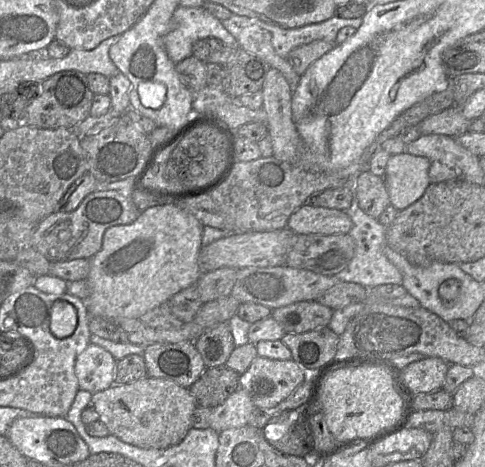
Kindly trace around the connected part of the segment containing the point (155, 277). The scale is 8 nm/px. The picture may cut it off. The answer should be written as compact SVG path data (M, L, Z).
M176 202L148 208L131 224L108 228L103 235L101 249L89 259L90 272L86 281L90 294L82 299L89 314L106 320L139 319L148 311L169 302L179 291L196 285L202 275L198 260L203 228L193 214L180 208Z

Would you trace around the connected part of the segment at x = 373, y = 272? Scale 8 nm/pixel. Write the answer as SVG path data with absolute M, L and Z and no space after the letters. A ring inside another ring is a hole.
M355 198L346 212L353 222L349 234L354 240L355 252L348 266L335 275L338 280L340 282L361 284L366 288L373 288L382 284L402 285L403 277L401 272L389 261L384 252L387 246L387 227L382 225L377 219L366 214L359 207Z

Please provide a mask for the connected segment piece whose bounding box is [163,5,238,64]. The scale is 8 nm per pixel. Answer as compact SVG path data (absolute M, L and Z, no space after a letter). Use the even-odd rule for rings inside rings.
M179 5L173 13L173 29L165 35L163 43L169 59L177 64L192 55L192 45L196 40L209 37L238 48L236 39L204 7Z

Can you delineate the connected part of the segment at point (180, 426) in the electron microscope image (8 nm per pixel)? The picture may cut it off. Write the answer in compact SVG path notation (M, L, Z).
M147 376L128 384L113 384L92 394L90 407L98 413L99 420L107 426L110 435L137 447L166 449L179 444L192 428L192 415L197 404L189 389L172 380Z

